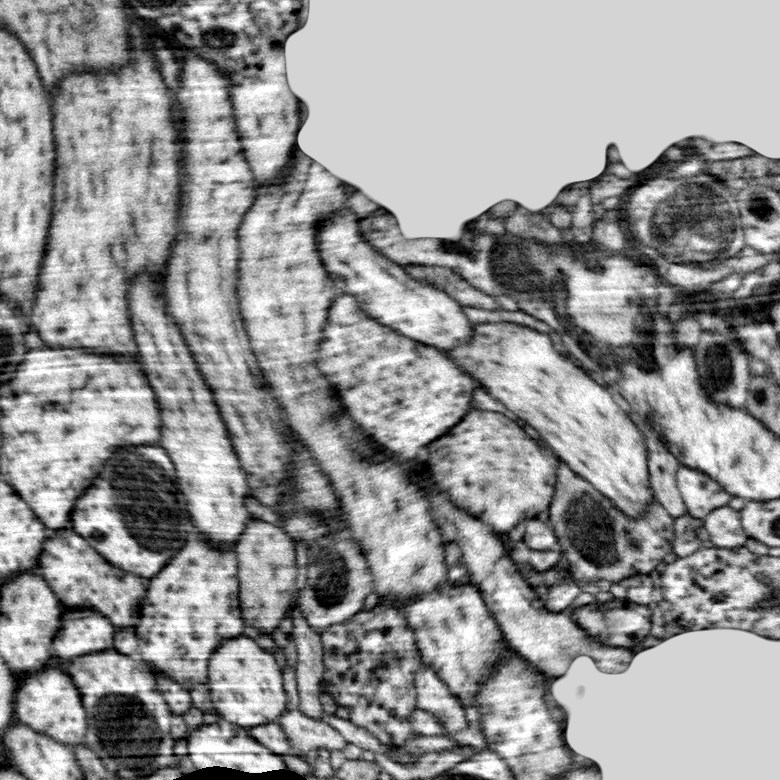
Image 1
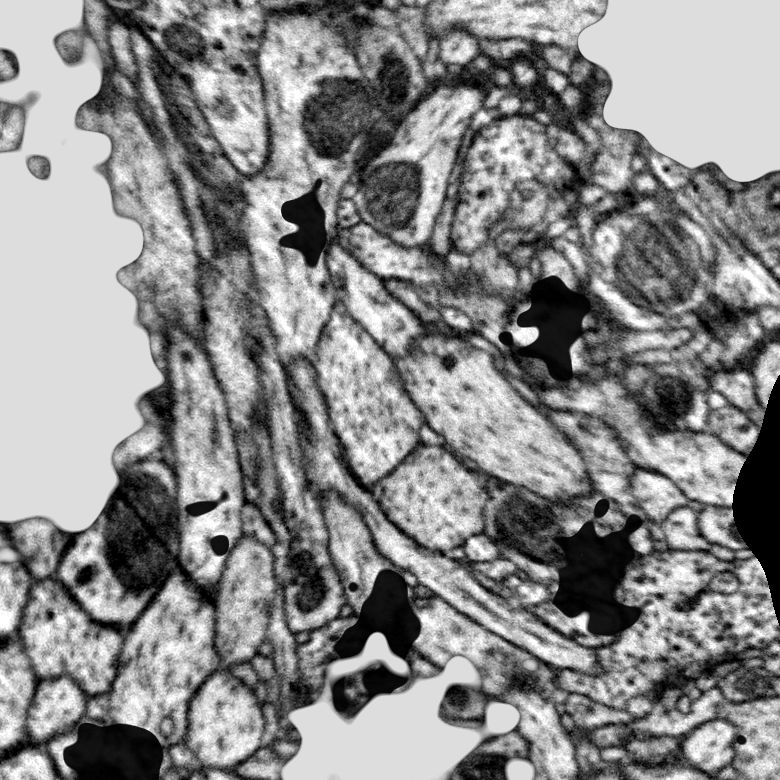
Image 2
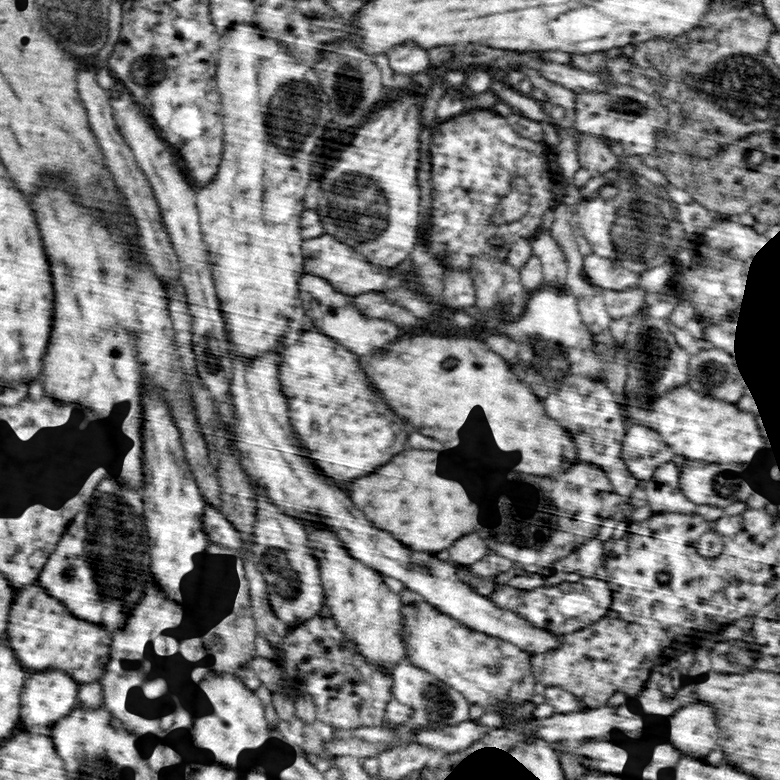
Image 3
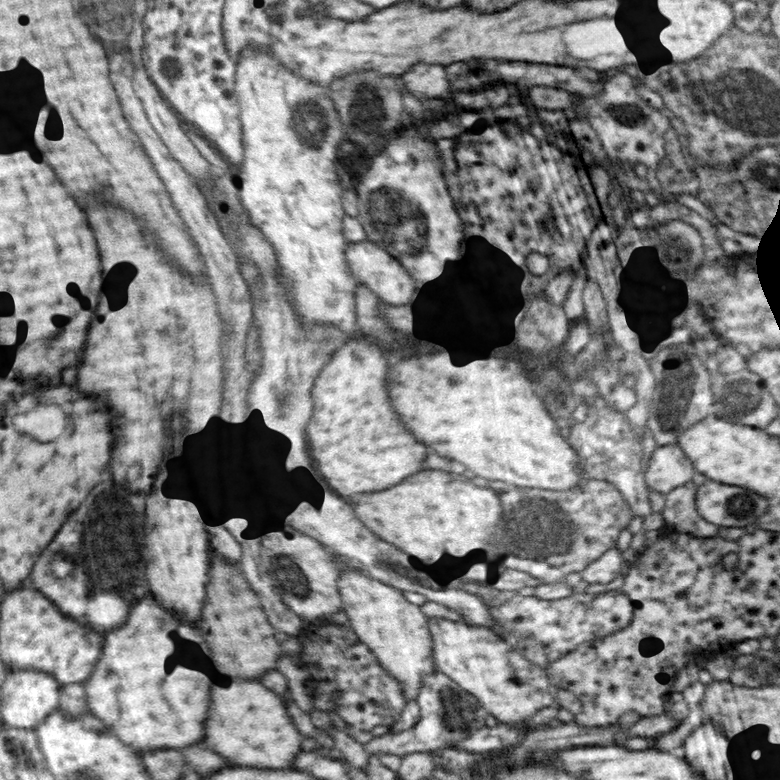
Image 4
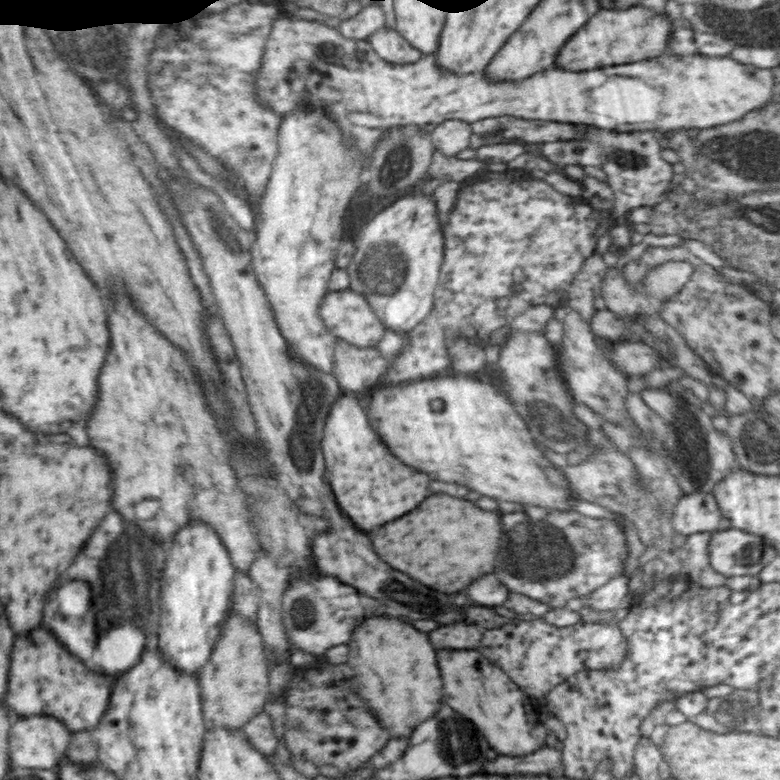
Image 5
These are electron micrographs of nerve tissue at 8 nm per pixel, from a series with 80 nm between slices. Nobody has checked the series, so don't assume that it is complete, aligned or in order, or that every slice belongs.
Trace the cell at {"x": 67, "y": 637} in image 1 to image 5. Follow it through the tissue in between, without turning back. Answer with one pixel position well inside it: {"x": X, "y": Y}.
{"x": 35, "y": 743}

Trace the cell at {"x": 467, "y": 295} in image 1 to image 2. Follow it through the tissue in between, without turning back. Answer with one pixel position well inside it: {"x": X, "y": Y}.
{"x": 406, "y": 292}

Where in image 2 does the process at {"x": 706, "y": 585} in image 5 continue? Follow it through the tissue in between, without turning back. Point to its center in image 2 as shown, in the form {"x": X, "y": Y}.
{"x": 680, "y": 530}

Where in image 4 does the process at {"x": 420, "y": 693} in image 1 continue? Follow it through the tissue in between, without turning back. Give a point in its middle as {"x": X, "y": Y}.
{"x": 447, "y": 712}

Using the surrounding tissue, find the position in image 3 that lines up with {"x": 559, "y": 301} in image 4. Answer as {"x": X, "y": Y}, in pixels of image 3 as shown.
{"x": 521, "y": 282}

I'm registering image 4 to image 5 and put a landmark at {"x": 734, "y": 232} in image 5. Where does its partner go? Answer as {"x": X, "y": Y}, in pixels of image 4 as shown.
{"x": 739, "y": 194}

